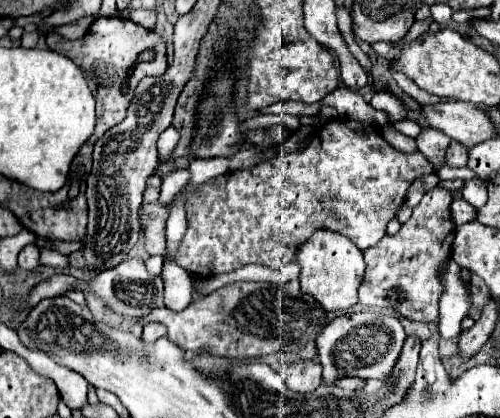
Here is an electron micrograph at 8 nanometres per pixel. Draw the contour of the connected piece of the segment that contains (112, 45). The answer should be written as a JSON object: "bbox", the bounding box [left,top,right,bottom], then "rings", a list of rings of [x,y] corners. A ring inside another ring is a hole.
{"bbox":[46,18,166,174],"rings":[[[96,18],[90,26],[88,34],[80,40],[66,40],[56,32],[50,32],[46,36],[46,44],[50,50],[66,54],[72,58],[80,70],[84,72],[88,86],[94,90],[96,96],[96,128],[88,142],[80,148],[74,162],[71,164],[70,174],[73,166],[84,164],[86,174],[92,170],[92,148],[96,140],[114,124],[118,124],[126,116],[126,106],[130,96],[134,96],[136,82],[140,82],[144,76],[162,76],[166,70],[166,42],[160,34],[154,30],[148,30],[132,20],[126,18]]]}

